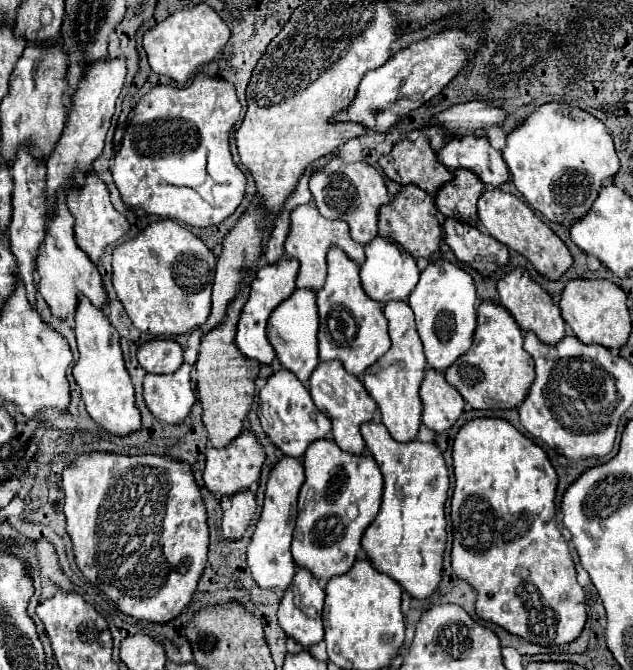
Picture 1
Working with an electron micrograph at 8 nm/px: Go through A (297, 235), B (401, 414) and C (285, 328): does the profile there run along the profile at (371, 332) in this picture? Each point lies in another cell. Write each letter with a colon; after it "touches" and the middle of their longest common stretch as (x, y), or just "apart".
A: touches (326, 261)
B: touches (389, 337)
C: touches (318, 325)

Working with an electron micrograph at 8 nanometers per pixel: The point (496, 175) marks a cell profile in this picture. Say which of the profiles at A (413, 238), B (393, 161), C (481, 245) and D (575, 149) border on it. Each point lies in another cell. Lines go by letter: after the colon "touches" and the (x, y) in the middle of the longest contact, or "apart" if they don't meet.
A: apart
B: touches (442, 163)
C: apart
D: touches (506, 163)

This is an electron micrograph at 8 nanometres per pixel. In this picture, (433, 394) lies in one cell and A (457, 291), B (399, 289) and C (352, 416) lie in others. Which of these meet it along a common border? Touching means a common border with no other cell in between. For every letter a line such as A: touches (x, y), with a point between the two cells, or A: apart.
A: touches (434, 369)
B: apart
C: apart

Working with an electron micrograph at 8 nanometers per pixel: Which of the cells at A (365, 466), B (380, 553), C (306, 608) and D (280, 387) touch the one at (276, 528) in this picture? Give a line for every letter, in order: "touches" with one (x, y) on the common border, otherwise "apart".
A: touches (296, 512)
B: apart
C: touches (292, 579)
D: touches (291, 456)

